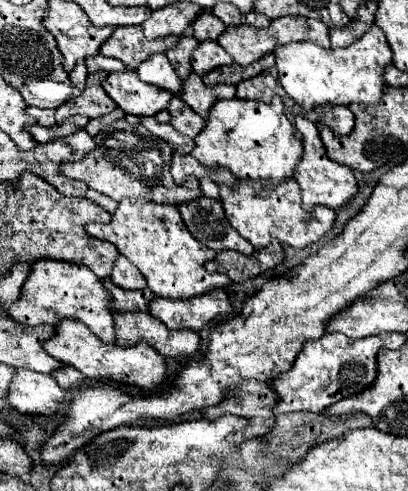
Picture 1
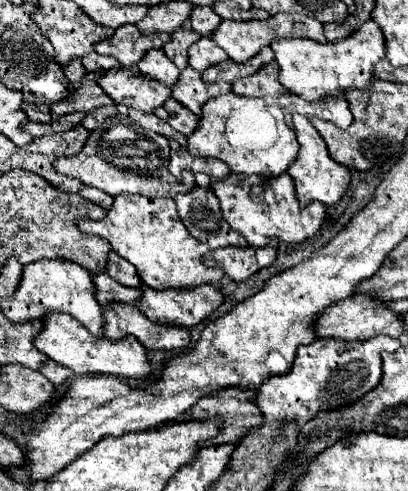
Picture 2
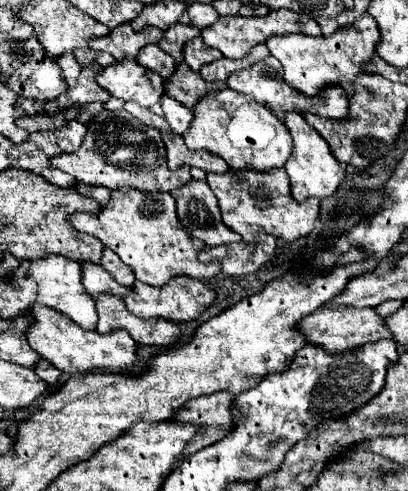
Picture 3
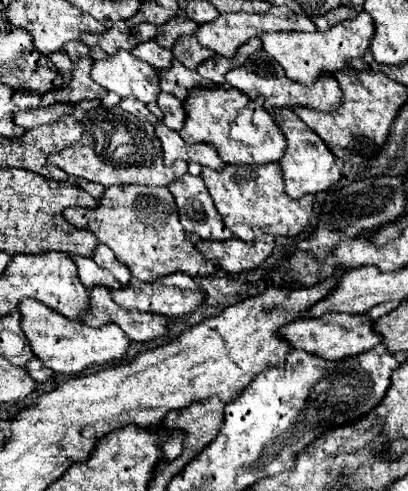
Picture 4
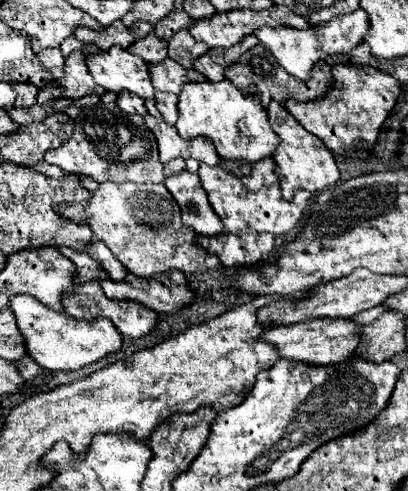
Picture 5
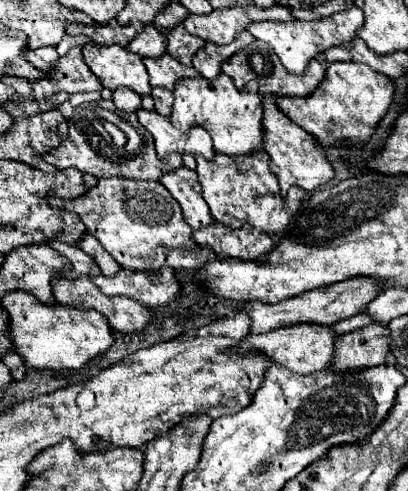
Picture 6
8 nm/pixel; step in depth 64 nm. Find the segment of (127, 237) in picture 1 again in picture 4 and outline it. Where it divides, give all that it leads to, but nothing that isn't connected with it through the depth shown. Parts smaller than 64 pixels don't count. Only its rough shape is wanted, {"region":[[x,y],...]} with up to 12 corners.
{"region":[[112,186],[68,208],[138,280],[200,278],[206,260],[168,188]]}

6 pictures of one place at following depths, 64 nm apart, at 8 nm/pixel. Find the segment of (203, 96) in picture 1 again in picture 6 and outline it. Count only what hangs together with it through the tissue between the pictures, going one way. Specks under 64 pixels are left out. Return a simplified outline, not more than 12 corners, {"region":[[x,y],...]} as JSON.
{"region":[[172,56],[144,58],[150,84],[174,90],[184,66]]}

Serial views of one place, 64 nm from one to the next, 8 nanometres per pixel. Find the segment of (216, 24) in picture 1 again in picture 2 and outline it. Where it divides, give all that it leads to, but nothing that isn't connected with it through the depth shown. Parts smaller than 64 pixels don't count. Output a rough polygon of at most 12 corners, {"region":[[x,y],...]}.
{"region":[[196,6],[190,22],[200,36],[212,36],[222,20],[210,6]]}

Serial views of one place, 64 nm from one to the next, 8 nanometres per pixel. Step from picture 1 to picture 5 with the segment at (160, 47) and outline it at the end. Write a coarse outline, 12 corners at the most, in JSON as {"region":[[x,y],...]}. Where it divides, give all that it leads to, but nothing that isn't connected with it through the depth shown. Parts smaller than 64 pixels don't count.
{"region":[[122,22],[102,32],[78,28],[76,38],[104,52],[112,46],[130,48],[138,40]]}

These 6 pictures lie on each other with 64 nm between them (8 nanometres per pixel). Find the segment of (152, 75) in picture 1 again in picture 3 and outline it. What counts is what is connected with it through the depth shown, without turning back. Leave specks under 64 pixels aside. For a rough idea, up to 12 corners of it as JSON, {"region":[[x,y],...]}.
{"region":[[154,44],[136,62],[168,80],[176,62]]}

